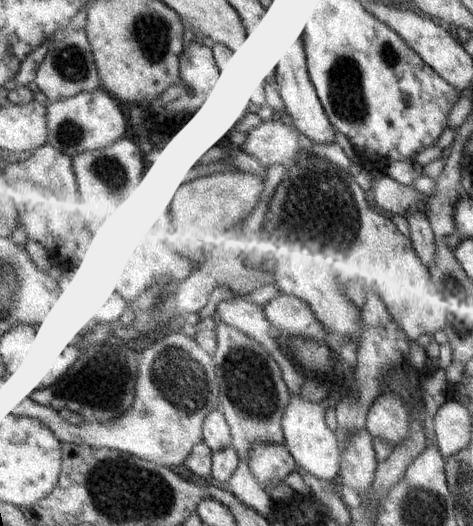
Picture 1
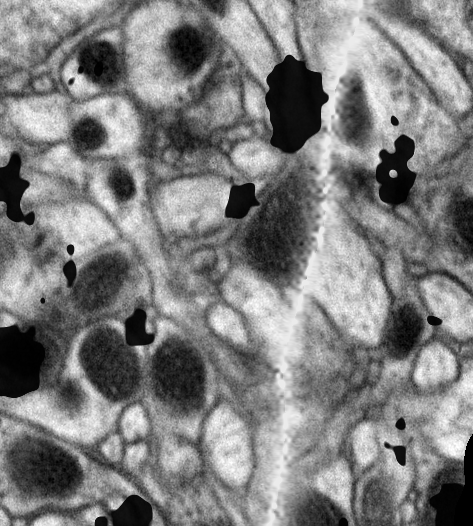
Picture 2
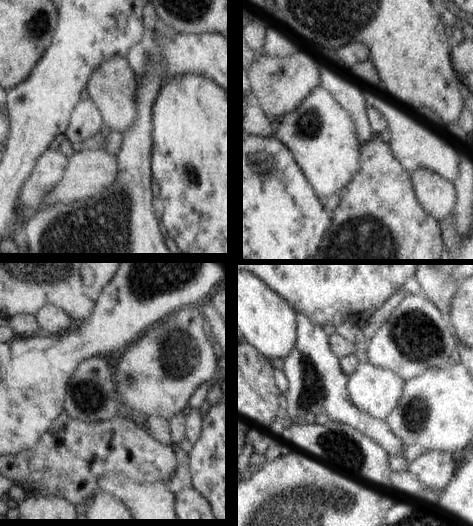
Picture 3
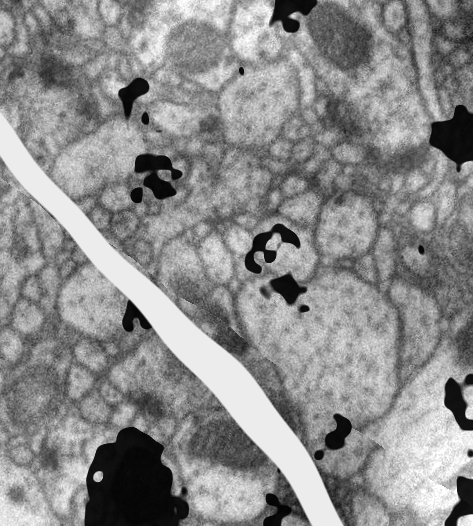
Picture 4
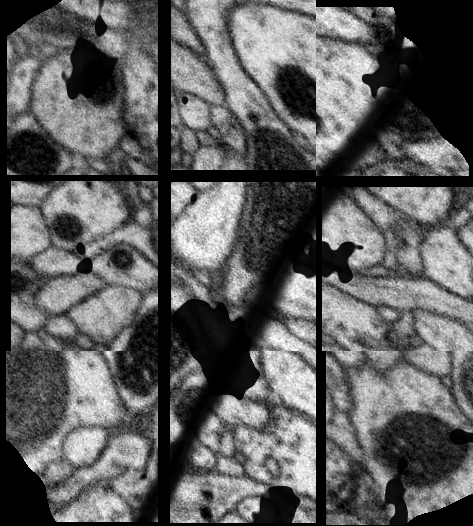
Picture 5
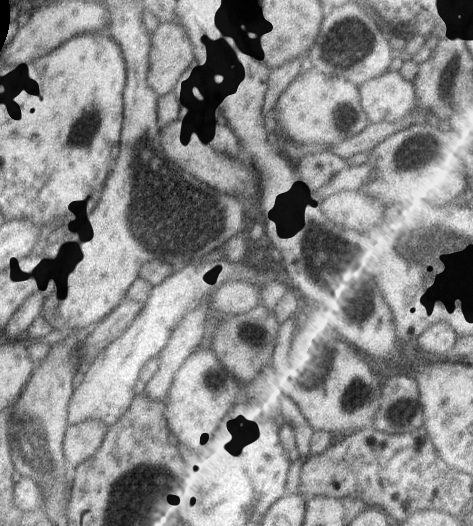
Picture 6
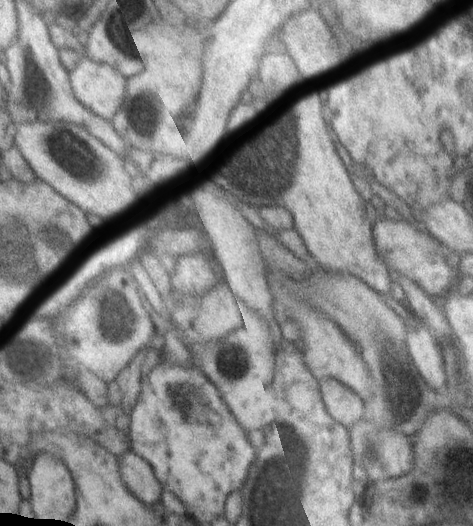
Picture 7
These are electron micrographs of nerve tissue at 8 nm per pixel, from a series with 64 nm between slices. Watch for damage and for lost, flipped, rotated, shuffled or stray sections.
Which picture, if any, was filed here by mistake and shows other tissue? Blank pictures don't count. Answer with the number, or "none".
4

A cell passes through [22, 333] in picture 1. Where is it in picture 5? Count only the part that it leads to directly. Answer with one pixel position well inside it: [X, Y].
[83, 447]

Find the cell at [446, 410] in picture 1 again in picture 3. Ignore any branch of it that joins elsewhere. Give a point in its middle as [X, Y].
[435, 193]

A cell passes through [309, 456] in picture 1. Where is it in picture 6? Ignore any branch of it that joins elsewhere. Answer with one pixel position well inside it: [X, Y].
[200, 391]

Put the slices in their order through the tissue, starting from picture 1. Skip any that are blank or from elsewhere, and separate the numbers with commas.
1, 2, 5, 6, 3, 7

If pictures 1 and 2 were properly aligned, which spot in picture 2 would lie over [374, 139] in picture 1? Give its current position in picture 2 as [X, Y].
[361, 153]

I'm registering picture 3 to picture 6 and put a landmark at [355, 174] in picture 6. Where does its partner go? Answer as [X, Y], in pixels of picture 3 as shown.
[391, 477]

